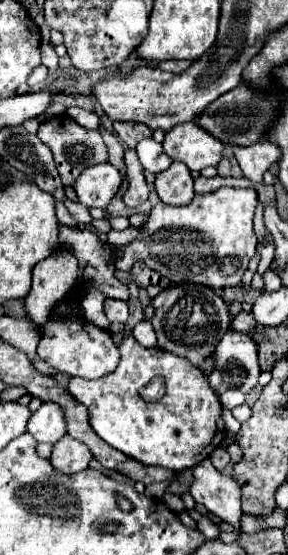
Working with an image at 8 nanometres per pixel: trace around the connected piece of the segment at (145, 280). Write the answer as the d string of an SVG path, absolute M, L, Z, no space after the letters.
M147 266L133 268L131 276L133 276L133 282L137 282L141 288L155 286L155 284L159 284L159 286L167 286L167 280L165 280L165 278L161 278L161 274L157 274L155 270L151 272Z

